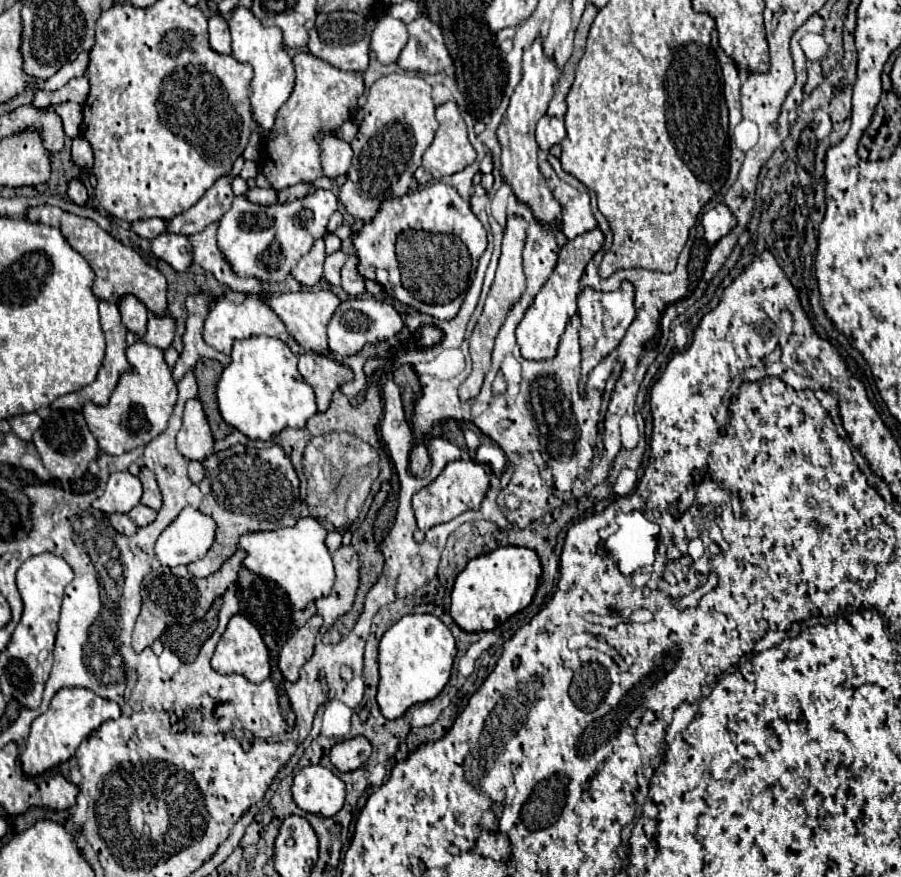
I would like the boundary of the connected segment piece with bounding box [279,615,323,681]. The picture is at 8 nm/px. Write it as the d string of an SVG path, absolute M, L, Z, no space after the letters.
M313 615L283 647L279 653L279 669L287 681L299 679L299 669L307 663L307 659L313 655L315 647L315 635L319 633L323 619L319 615Z

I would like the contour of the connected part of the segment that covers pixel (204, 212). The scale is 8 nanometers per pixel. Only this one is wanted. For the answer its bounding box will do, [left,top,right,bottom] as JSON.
[167,177,231,235]

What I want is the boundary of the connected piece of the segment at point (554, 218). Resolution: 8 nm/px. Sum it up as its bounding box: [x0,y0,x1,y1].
[497,39,561,225]

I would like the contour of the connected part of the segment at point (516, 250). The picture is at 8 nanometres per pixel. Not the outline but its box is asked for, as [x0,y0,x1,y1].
[459,215,529,401]

